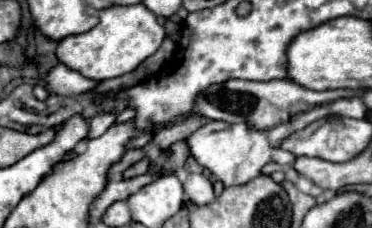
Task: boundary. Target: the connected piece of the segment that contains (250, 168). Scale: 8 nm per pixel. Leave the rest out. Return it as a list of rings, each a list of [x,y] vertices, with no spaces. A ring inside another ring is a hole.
[[[208,121],[190,137],[186,137],[186,145],[190,149],[190,157],[194,157],[202,167],[210,169],[224,185],[244,185],[252,181],[260,175],[260,169],[270,161],[280,165],[292,165],[296,159],[284,149],[272,149],[268,145],[266,131],[254,131],[244,123],[232,125],[224,121]]]

